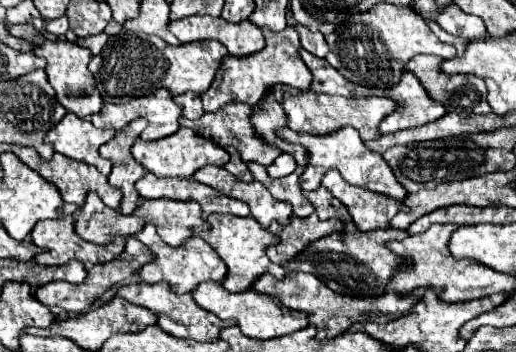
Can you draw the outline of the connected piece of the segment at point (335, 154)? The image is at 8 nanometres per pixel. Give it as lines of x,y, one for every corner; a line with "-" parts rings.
280,127
276,133
288,143
302,145
310,155
308,165
300,177
300,187
304,191
314,191
316,187
320,187
320,181
322,181
326,171
338,169
344,175
344,179
352,185
358,185
358,187
364,187
364,189
370,189
376,193
384,193
384,195
390,195
390,197
400,199
400,201
408,195
404,191
404,187
396,181
392,169
382,159
382,155
364,147
364,143
354,127
342,127
340,131
332,131
332,135
298,135
296,131
292,131
288,127

